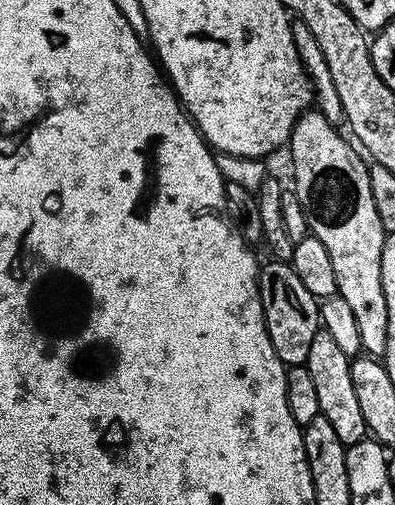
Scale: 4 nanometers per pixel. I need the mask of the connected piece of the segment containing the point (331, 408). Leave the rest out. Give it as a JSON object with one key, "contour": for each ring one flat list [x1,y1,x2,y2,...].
{"contour":[[323,329,315,333,303,365,311,373,311,381,315,384,321,415,327,417,327,422,335,428,339,441,343,441,346,447,350,447,367,438,363,412,359,409,359,401,355,397,355,381,351,381,351,357,343,353,343,349,339,349,331,333]]}

